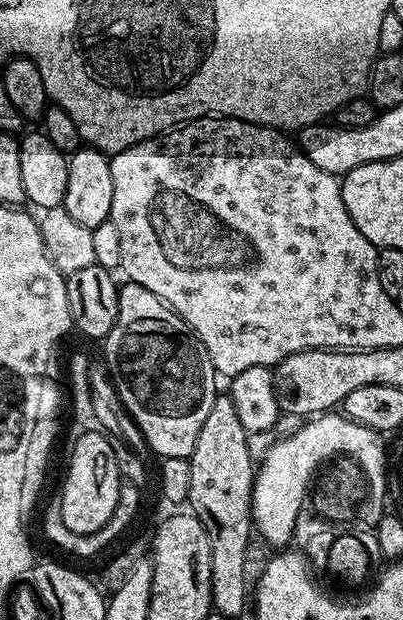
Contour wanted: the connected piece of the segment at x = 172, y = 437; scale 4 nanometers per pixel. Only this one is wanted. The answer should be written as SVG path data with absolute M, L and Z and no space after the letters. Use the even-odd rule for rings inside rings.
M127 280L118 287L118 318L104 339L104 364L123 410L146 437L159 458L189 458L196 435L212 411L216 396L214 364L200 339L170 306L148 287Z

